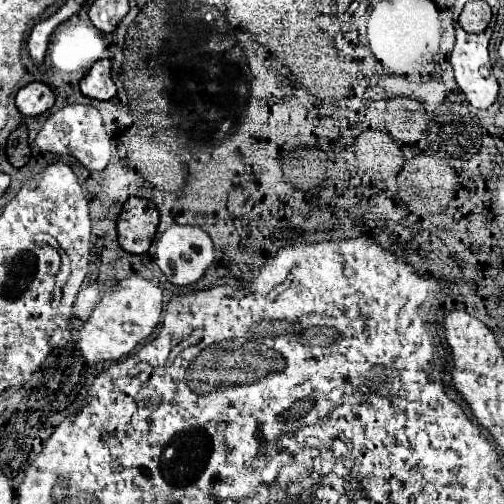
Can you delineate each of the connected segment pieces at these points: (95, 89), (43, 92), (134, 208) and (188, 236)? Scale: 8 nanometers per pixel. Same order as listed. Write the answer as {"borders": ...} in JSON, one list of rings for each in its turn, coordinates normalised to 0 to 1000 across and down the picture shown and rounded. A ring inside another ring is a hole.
{"borders":[[[[198,117],[183,129],[183,137],[167,149],[159,161],[159,181],[171,192],[198,196],[198,200],[218,200],[230,192],[230,169],[222,161],[222,121],[218,117]]],[[[60,165],[32,188],[32,212],[52,232],[75,232],[107,208],[107,185],[87,165]]],[[[258,391],[246,403],[242,423],[234,427],[234,438],[230,438],[234,486],[262,506],[290,502],[306,474],[313,438],[317,431],[302,399]]],[[[341,446],[321,462],[321,470],[310,482],[310,526],[345,565],[377,565],[393,558],[405,546],[405,538],[421,526],[421,518],[425,518],[421,474],[397,450]]]]}

